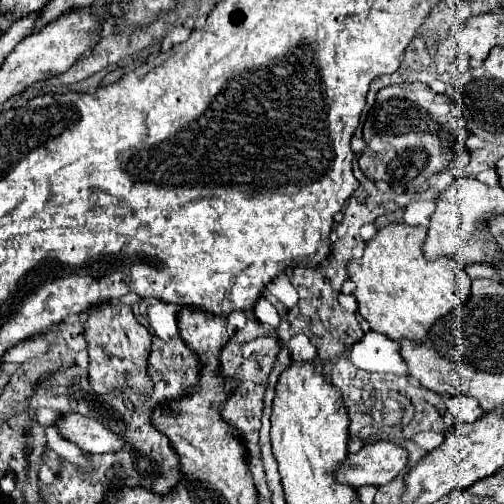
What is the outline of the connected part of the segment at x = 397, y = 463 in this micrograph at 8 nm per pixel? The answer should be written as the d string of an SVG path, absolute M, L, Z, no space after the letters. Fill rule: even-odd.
M374 442L350 454L338 468L336 478L350 486L384 486L392 482L408 464L408 450L392 442Z

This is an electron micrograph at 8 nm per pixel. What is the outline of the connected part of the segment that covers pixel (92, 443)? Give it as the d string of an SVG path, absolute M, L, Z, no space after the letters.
M66 412L60 416L60 420L54 426L66 440L74 442L78 448L90 454L116 452L126 444L122 438L112 434L108 428L104 428L96 420L82 416L82 414Z

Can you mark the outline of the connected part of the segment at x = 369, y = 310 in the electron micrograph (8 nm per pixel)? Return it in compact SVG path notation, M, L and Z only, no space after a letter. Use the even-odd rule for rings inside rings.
M388 224L382 228L374 240L370 240L364 248L364 254L360 260L352 260L348 264L350 280L356 284L354 296L358 300L358 312L364 316L364 320L370 324L370 330L382 332L388 338L400 342L400 340L426 340L426 334L446 314L462 308L470 300L470 278L466 270L452 258L438 258L436 262L430 262L424 258L422 244L426 240L426 228L422 226L408 226L408 224Z

